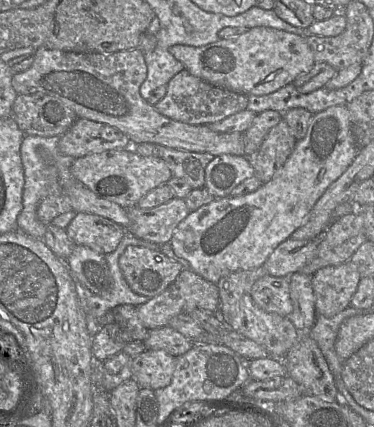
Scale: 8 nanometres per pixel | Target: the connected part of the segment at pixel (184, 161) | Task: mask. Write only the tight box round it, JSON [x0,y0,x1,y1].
[157,145,214,189]

